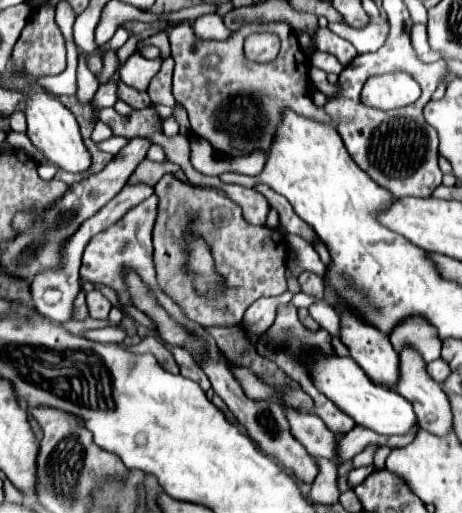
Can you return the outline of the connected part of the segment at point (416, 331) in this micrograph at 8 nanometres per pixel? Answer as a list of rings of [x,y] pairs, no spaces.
[[[416,315],[406,317],[406,321],[396,325],[396,329],[390,335],[390,341],[392,341],[396,351],[400,351],[406,343],[416,347],[426,363],[440,357],[440,345],[442,343],[438,339],[438,331],[424,317],[422,319]]]

